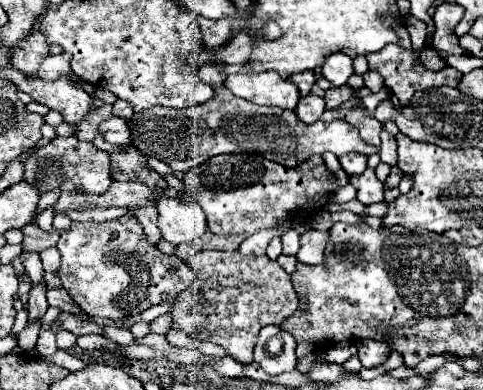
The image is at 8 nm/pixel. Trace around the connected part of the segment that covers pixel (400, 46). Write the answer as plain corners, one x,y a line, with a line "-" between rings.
394,24
396,28
396,36
398,36
398,42
396,44
386,44
380,52
372,52
368,54
368,64
370,64
370,70
378,72
382,78
384,78
384,86
400,100
402,106
408,106
410,98
414,92
418,90
428,90
428,88
436,88
436,86
452,86
452,88
458,88
458,80
462,78
462,74
454,68
442,68
438,72
434,70
428,70
422,62
420,62
420,56
412,50
412,44
410,44
410,34
406,30
404,24

